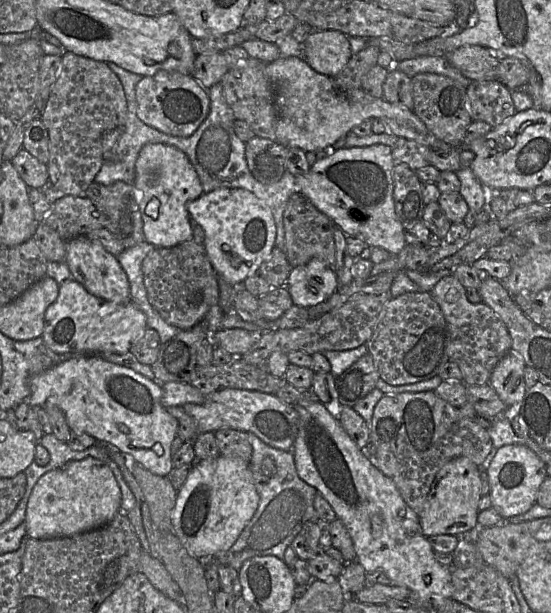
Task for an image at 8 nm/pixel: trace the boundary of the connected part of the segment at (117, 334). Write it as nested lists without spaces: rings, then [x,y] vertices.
[[[73,278],[59,285],[57,299],[45,312],[42,334],[46,345],[57,354],[124,354],[148,327],[146,316],[131,300],[123,303],[103,300],[89,293]]]

